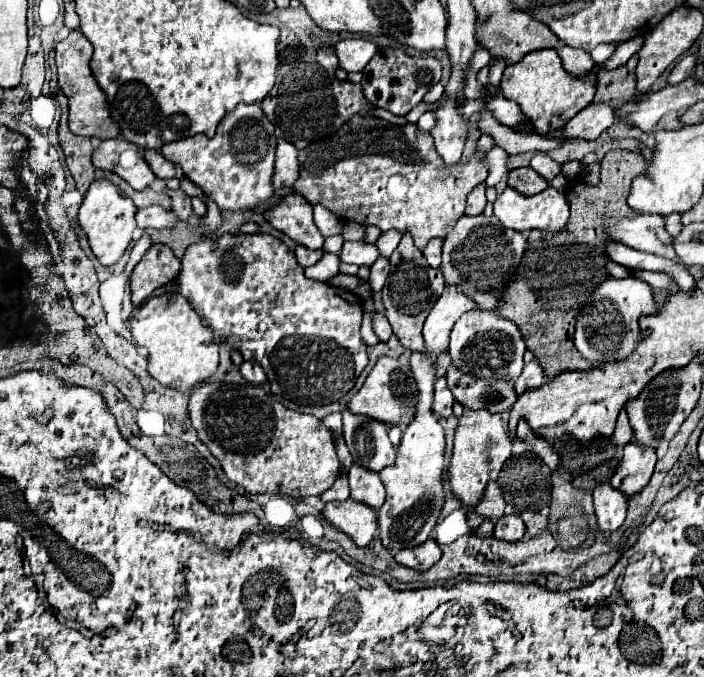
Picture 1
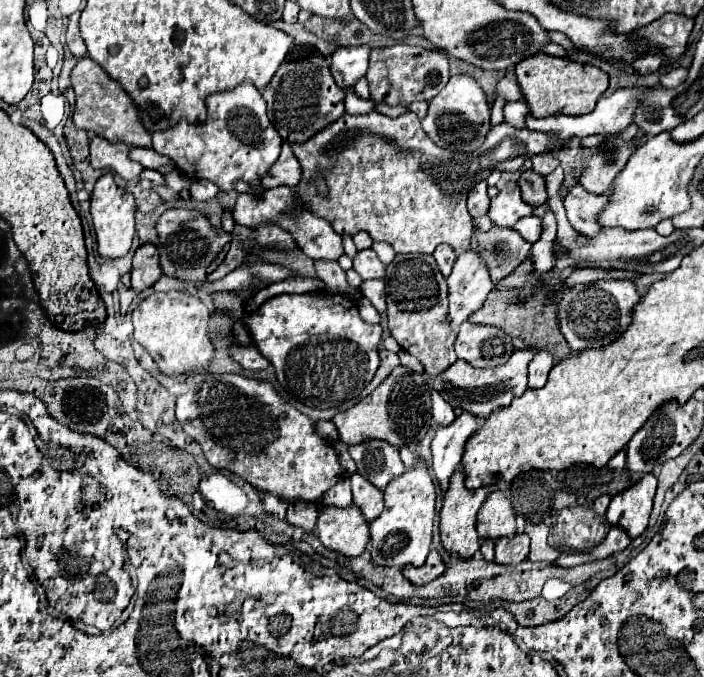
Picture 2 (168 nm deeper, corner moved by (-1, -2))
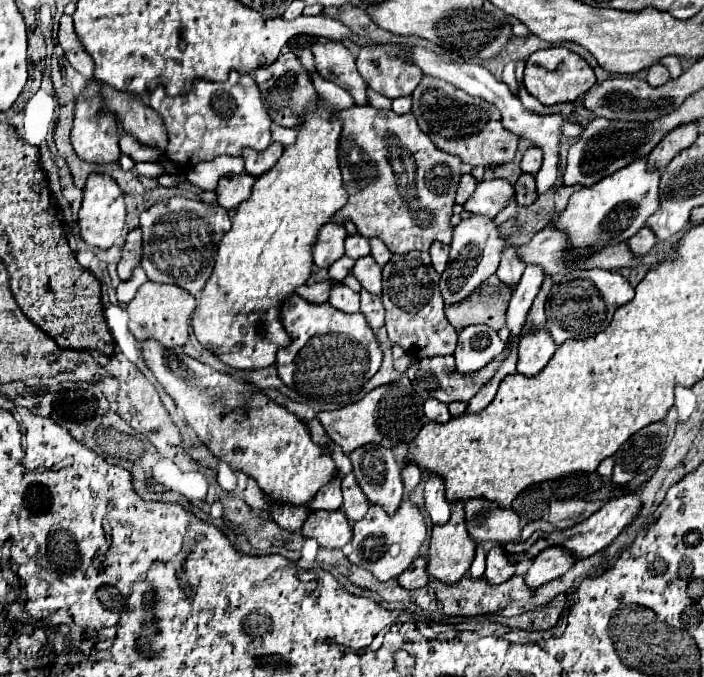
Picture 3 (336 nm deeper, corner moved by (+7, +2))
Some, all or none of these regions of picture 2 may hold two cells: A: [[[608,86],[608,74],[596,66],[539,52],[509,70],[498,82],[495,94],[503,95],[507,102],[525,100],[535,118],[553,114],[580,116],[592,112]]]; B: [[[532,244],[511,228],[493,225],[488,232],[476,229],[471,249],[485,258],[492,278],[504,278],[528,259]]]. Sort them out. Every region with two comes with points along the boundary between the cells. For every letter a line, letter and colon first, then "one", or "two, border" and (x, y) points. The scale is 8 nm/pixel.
A: two, border (513, 70), (518, 85), (524, 99)
B: one

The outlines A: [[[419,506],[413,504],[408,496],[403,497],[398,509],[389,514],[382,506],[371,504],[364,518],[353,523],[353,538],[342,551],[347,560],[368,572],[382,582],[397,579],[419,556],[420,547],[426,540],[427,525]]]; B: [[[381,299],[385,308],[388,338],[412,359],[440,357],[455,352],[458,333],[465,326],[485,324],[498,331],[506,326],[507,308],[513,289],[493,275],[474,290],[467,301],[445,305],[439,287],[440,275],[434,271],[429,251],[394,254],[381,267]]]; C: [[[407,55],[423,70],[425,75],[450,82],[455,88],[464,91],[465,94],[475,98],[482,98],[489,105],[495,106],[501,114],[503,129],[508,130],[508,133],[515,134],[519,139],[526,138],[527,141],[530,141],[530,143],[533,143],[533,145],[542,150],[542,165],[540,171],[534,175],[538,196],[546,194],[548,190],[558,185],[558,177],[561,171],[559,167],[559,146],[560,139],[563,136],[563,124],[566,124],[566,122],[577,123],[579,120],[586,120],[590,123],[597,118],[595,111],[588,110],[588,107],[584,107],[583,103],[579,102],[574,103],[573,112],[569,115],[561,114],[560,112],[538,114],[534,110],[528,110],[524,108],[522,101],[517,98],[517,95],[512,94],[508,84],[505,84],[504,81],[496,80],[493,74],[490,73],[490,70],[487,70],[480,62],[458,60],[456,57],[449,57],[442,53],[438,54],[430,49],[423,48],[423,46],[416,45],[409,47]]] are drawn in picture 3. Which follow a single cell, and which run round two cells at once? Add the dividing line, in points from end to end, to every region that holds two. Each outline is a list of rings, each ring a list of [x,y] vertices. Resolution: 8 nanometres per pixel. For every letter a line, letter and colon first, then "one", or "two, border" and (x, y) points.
A: one
B: two, border (445, 305), (445, 317), (457, 333)
C: one

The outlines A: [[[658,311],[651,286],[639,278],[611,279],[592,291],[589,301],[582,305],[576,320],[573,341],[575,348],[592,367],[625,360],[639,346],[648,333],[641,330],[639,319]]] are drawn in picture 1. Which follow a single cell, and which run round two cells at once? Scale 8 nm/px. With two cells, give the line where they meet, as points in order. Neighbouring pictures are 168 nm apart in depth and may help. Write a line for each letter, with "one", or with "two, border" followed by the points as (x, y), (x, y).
A: one

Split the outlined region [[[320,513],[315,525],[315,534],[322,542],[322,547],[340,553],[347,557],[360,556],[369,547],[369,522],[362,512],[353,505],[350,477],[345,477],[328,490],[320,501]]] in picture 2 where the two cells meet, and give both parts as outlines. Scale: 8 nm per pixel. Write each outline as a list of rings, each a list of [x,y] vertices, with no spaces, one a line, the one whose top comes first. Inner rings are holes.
[[[345,477],[328,490],[320,501],[321,507],[332,506],[336,508],[348,508],[353,505],[350,477]]]
[[[354,505],[348,508],[321,507],[314,532],[322,542],[322,547],[347,557],[360,556],[369,547],[369,522],[364,519],[360,509]]]

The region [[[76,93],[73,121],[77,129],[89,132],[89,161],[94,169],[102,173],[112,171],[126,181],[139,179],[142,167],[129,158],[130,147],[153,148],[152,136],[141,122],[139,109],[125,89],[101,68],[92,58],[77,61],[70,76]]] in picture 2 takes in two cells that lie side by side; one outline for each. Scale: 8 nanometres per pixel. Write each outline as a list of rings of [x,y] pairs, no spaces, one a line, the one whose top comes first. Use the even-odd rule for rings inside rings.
[[[85,57],[77,61],[70,76],[76,93],[73,121],[77,129],[87,130],[90,136],[96,135],[111,142],[124,142],[129,147],[153,148],[152,136],[141,122],[139,109],[125,89],[101,68],[92,58]]]
[[[96,135],[89,137],[89,161],[100,173],[112,171],[126,181],[139,179],[145,168],[131,160],[129,152],[130,147],[124,142],[111,142]]]

